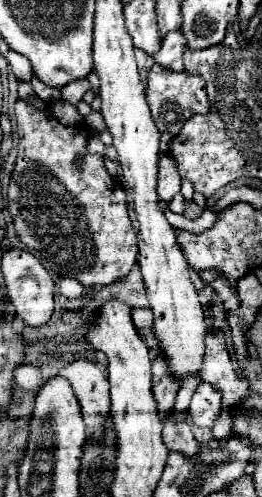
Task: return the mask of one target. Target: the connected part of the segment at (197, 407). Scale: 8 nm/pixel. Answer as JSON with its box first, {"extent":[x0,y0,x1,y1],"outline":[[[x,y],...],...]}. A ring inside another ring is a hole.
{"extent":[189,381,219,427],"outline":[[[201,381],[193,393],[189,413],[193,425],[211,427],[211,423],[219,417],[219,393],[209,383]]]}

